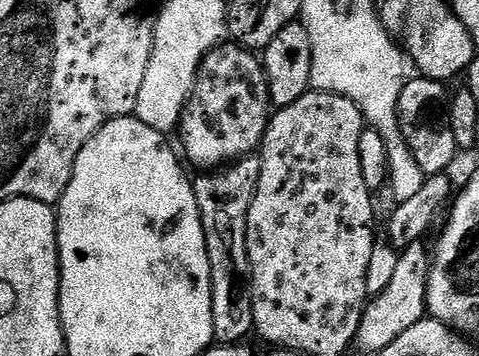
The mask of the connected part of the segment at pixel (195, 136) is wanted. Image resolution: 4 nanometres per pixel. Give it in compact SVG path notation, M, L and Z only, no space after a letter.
M220 44L203 59L187 107L179 118L177 135L183 141L182 153L203 172L222 168L254 155L263 145L273 107L267 73L252 51L238 45Z

